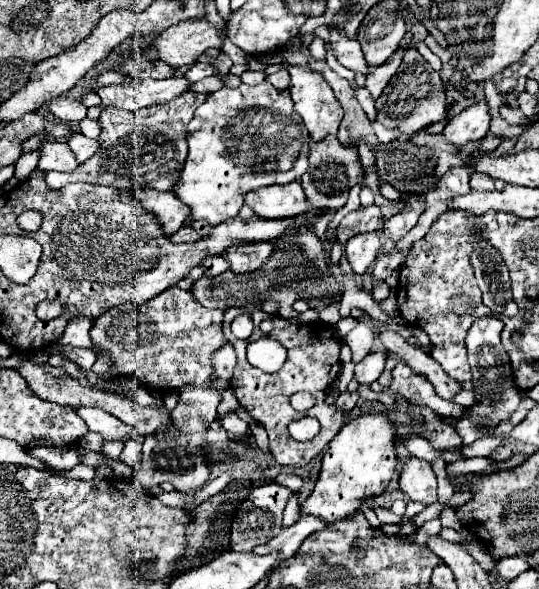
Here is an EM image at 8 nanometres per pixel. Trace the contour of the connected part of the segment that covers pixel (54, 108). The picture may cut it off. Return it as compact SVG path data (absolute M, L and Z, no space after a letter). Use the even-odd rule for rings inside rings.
M61 96L61 98L53 98L45 104L51 114L55 118L59 118L63 124L71 124L71 122L81 122L87 114L87 108L79 102L79 100L73 100L73 98L67 98L67 96Z

